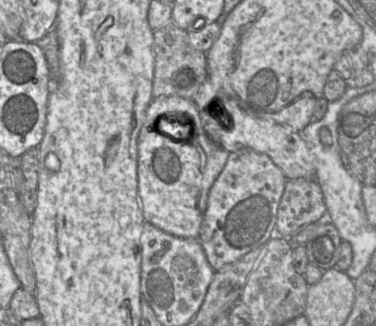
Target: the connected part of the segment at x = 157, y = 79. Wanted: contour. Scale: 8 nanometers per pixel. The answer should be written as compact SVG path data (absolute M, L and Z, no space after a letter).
M174 21L153 31L154 79L153 98L177 95L193 99L202 83L208 78L206 53L195 49L186 30Z

